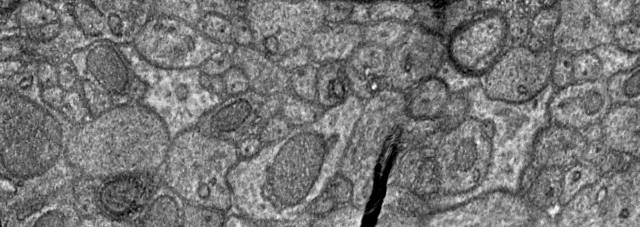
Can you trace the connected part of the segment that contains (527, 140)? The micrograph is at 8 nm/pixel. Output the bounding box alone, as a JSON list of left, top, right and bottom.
[426,82,557,211]

